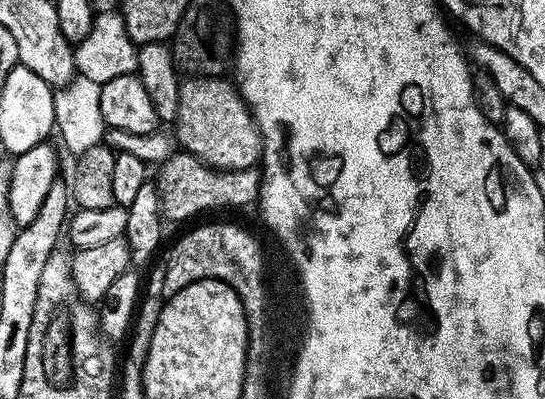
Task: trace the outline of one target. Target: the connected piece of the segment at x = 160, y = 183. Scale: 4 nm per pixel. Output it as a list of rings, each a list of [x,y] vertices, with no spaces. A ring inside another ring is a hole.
[[[183,150],[174,153],[156,171],[155,186],[157,196],[161,198],[161,214],[166,220],[174,219],[177,223],[184,219],[193,219],[204,211],[213,211],[216,207],[245,207],[248,203],[256,204],[261,193],[260,170],[248,167],[238,171],[217,171]]]

